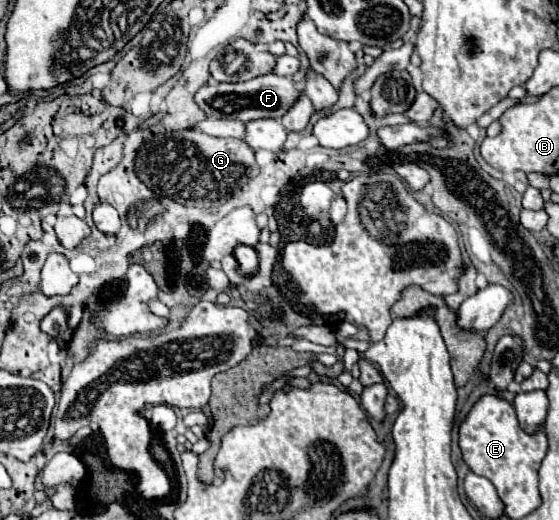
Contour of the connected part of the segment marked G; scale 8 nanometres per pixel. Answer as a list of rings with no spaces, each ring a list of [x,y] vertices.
[[[195,129],[155,135],[137,153],[135,169],[139,179],[157,195],[165,195],[181,205],[193,207],[217,207],[223,205],[235,183],[247,175],[247,169],[255,165],[255,153],[243,139],[211,137]]]

